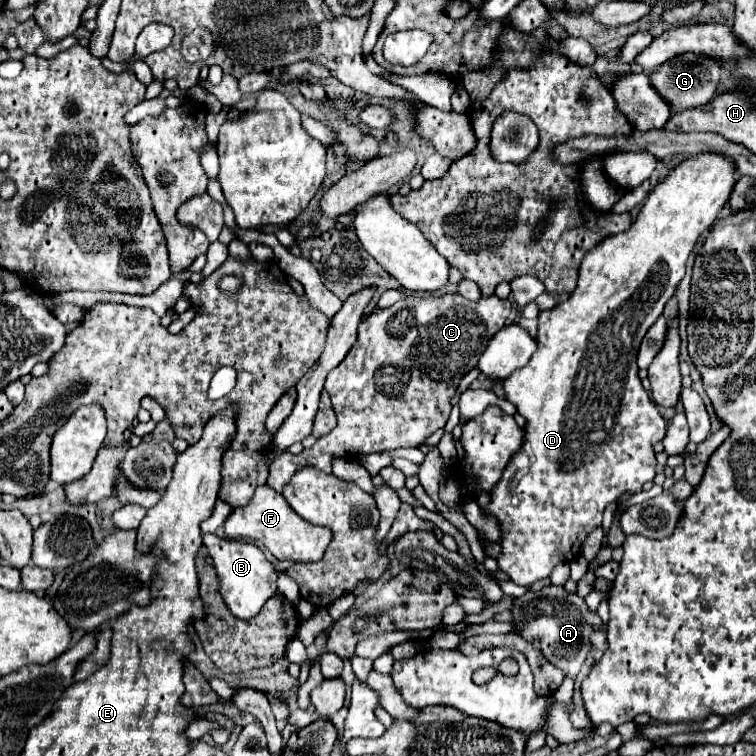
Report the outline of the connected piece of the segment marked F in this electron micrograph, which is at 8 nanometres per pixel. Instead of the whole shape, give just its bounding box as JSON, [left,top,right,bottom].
[226,486,332,562]

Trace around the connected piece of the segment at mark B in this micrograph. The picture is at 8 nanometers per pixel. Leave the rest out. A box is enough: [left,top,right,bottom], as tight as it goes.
[202,534,276,620]

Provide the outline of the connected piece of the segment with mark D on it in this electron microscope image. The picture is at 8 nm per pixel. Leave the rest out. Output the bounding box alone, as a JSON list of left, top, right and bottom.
[484,152,736,586]

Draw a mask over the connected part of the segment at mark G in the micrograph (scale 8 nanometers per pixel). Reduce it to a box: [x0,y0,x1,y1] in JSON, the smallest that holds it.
[650,54,720,112]

